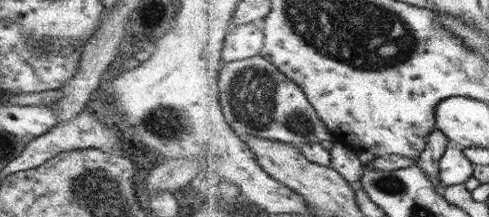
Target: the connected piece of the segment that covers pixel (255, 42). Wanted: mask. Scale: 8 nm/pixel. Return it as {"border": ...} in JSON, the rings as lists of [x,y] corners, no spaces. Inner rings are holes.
{"border":[[[253,22],[239,27],[233,26],[224,47],[225,63],[262,55],[267,37],[265,25],[261,22]]]}

